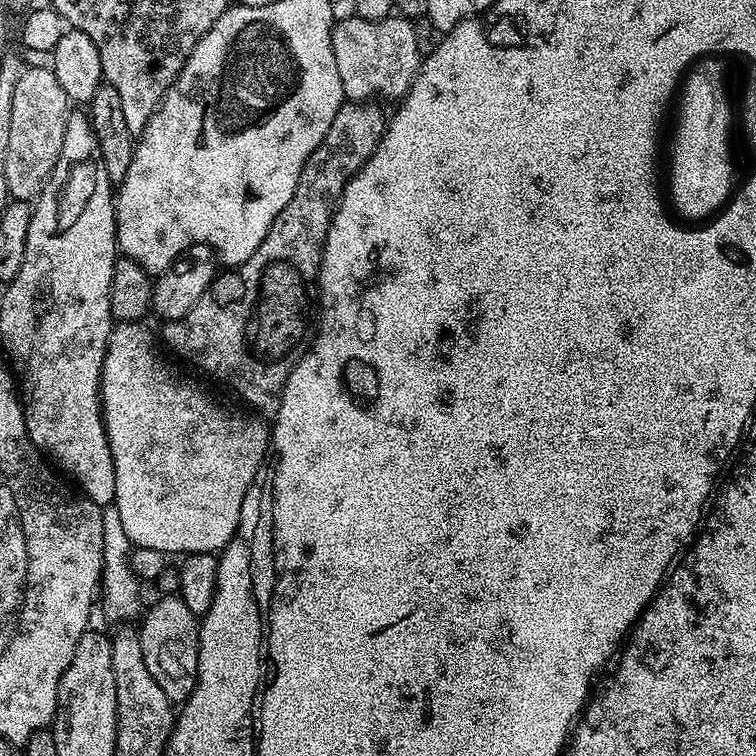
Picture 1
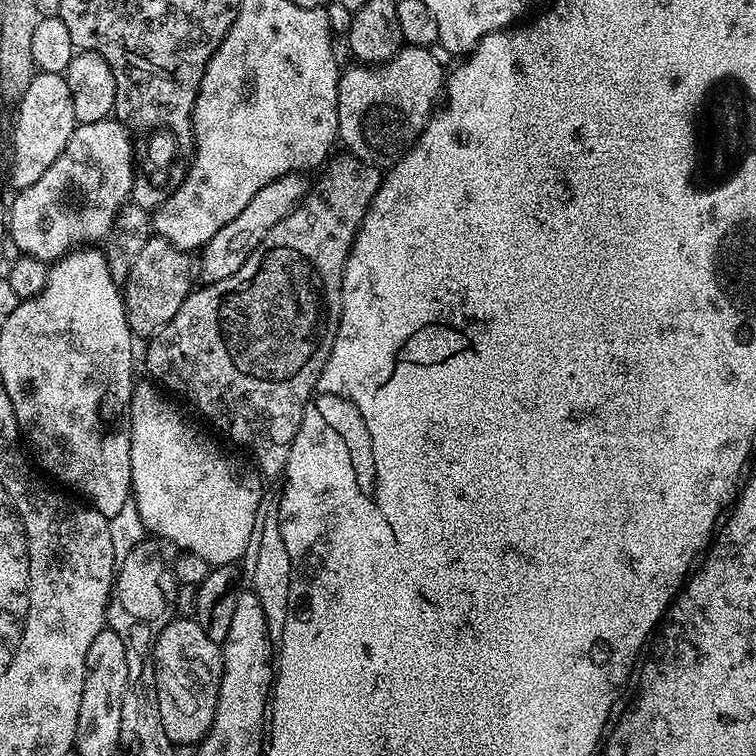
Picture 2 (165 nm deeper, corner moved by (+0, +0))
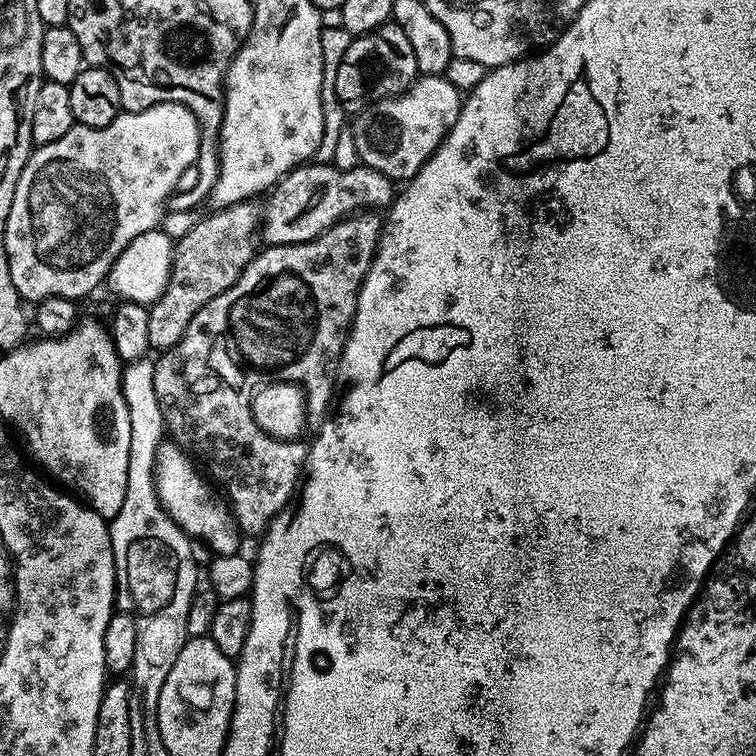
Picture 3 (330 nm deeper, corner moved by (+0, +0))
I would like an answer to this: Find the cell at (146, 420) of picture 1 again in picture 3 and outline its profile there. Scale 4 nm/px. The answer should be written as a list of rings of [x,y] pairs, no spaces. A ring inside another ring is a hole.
[[[174,442],[161,444],[156,451],[156,493],[160,505],[164,507],[168,517],[174,521],[190,538],[201,540],[213,548],[215,555],[234,555],[241,551],[242,533],[232,518],[229,505],[222,502],[219,495],[208,493],[209,481],[196,473],[197,465],[193,457]]]

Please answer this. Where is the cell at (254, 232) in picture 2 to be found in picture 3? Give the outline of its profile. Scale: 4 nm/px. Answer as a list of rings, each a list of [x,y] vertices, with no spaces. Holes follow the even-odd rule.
[[[332,162],[301,164],[271,189],[268,205],[265,203],[262,208],[262,240],[265,245],[310,242],[340,220],[365,210],[384,210],[391,205],[394,184],[386,174],[363,166],[343,172],[336,166]]]

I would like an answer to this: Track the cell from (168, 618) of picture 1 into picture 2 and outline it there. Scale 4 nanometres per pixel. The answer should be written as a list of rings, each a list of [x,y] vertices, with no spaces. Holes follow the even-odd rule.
[[[173,618],[156,635],[156,642],[152,645],[152,660],[156,663],[158,706],[162,718],[162,730],[166,730],[166,738],[170,738],[176,746],[199,745],[214,722],[214,714],[218,706],[218,690],[224,673],[224,653],[221,645],[210,642],[210,637],[202,630],[202,626],[198,626],[195,618]]]

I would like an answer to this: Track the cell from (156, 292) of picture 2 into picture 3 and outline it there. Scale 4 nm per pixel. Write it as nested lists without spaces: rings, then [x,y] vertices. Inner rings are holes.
[[[248,200],[209,213],[205,220],[204,217],[197,219],[194,230],[175,241],[172,273],[166,290],[148,308],[152,350],[167,350],[178,344],[194,314],[198,314],[206,302],[230,290],[257,251],[258,244],[252,241],[252,236],[248,236],[248,232],[252,232],[252,208],[248,208]]]

